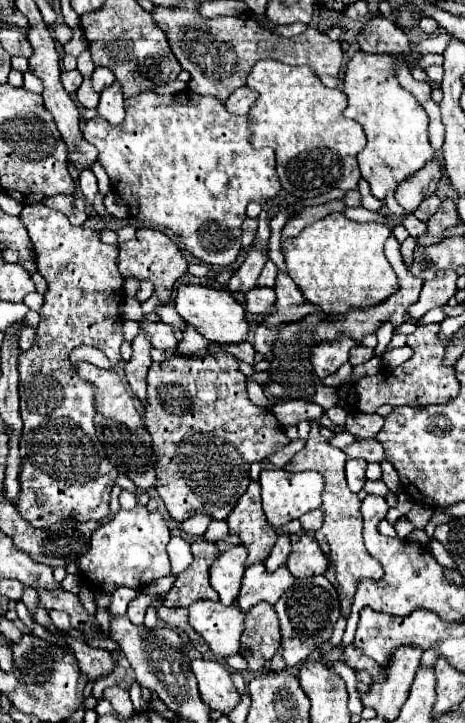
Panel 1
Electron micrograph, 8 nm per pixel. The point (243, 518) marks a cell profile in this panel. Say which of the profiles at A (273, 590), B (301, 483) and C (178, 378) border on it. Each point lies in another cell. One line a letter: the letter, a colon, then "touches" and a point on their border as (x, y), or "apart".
A: touches (255, 562)
B: touches (262, 507)
C: touches (238, 500)

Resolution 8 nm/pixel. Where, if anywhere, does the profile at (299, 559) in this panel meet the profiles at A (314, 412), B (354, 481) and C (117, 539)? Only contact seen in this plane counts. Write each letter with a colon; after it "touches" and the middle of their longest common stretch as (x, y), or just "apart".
A: apart
B: apart
C: apart

